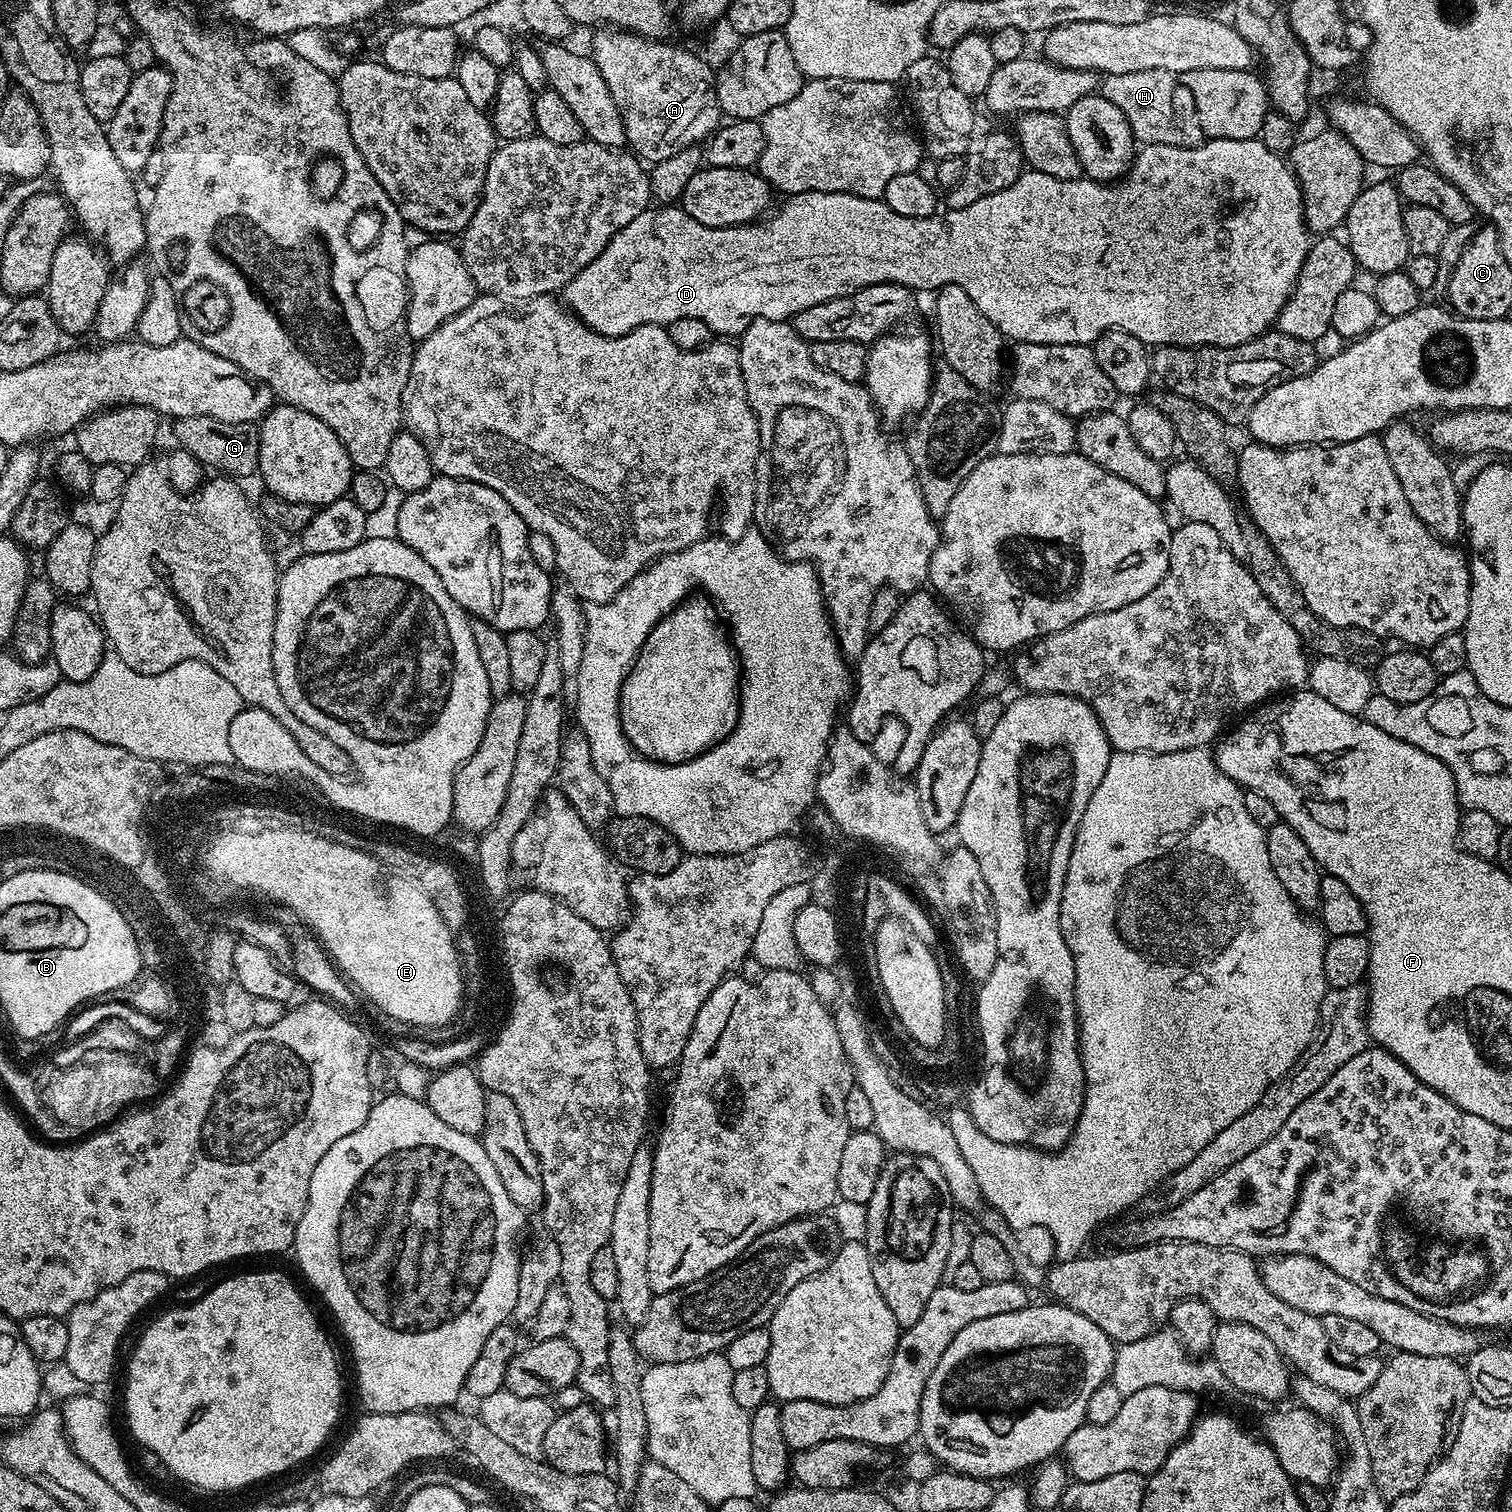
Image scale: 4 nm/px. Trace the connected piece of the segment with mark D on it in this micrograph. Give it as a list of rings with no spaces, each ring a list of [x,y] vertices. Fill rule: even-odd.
[[[1208,138],[1205,139],[1203,144],[1199,144],[1193,148],[1179,148],[1178,146],[1166,146],[1165,144],[1145,144],[1135,153],[1132,167],[1128,169],[1126,175],[1115,181],[1115,183],[1087,178],[1059,180],[1058,178],[1050,178],[1050,174],[1025,170],[1020,173],[1019,178],[1014,183],[1006,186],[1006,190],[1002,190],[998,194],[990,194],[986,198],[978,198],[978,202],[974,202],[971,206],[966,206],[962,210],[944,210],[935,216],[927,216],[926,218],[906,218],[902,214],[894,214],[894,210],[890,210],[890,206],[884,203],[883,199],[871,200],[870,198],[862,198],[854,194],[842,194],[841,192],[803,192],[797,196],[789,196],[783,202],[785,204],[780,209],[777,207],[775,211],[765,215],[763,219],[754,220],[750,224],[730,226],[729,228],[702,226],[702,222],[694,222],[694,218],[690,218],[690,214],[686,214],[684,209],[679,206],[649,206],[645,208],[642,214],[638,214],[638,218],[634,218],[634,222],[630,222],[630,226],[618,230],[618,234],[614,234],[614,238],[602,250],[602,254],[598,254],[598,258],[594,258],[594,262],[587,264],[562,289],[563,303],[570,309],[572,315],[577,316],[586,327],[594,329],[598,334],[602,334],[603,336],[621,336],[622,334],[626,334],[630,329],[637,328],[643,324],[667,326],[678,318],[702,318],[702,322],[706,322],[706,326],[710,326],[710,330],[717,337],[736,338],[746,330],[746,326],[750,326],[752,320],[759,318],[761,320],[783,320],[788,322],[791,321],[793,316],[796,316],[802,310],[806,310],[806,306],[818,306],[818,302],[830,302],[830,298],[849,296],[851,292],[856,292],[866,286],[901,284],[903,288],[911,288],[917,293],[928,292],[928,294],[932,294],[942,286],[953,284],[954,286],[962,286],[962,290],[966,290],[966,294],[970,294],[970,298],[974,301],[974,306],[978,306],[978,310],[982,310],[982,314],[986,314],[986,318],[990,318],[990,322],[996,324],[996,328],[1002,335],[1016,344],[1087,344],[1092,346],[1095,345],[1096,340],[1104,332],[1109,332],[1112,328],[1121,328],[1126,334],[1138,338],[1145,346],[1177,344],[1183,348],[1202,348],[1205,346],[1233,348],[1239,344],[1255,340],[1258,336],[1263,336],[1265,332],[1275,325],[1282,306],[1287,302],[1290,294],[1296,288],[1296,279],[1300,277],[1302,266],[1306,262],[1308,252],[1312,249],[1314,243],[1313,237],[1310,235],[1308,223],[1304,220],[1304,193],[1300,190],[1300,182],[1292,170],[1291,163],[1281,153],[1266,150],[1266,146],[1259,138],[1255,140],[1214,140]]]

